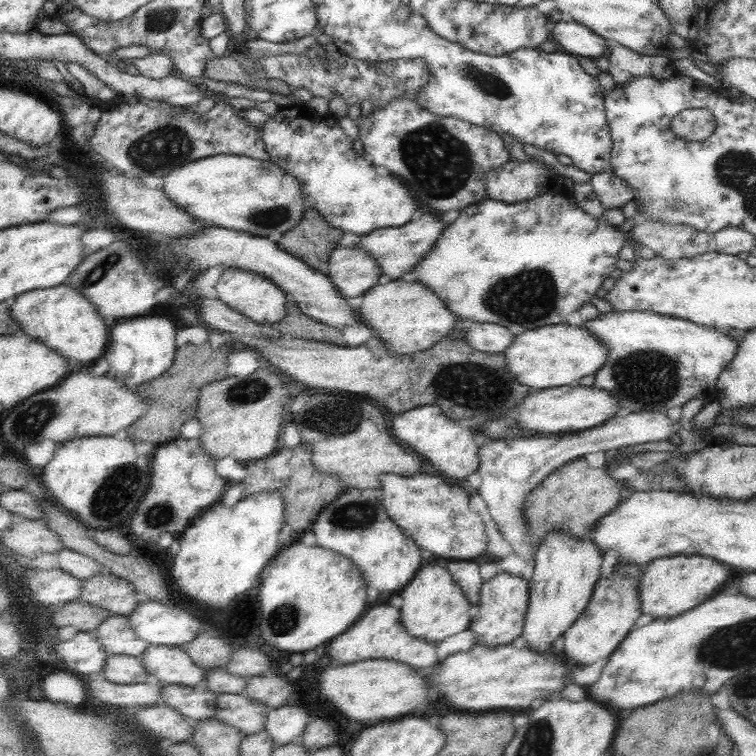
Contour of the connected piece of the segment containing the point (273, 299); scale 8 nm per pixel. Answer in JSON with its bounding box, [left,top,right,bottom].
[215,268,287,326]

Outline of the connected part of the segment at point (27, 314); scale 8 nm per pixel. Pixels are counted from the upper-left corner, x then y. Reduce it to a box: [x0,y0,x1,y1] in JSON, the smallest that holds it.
[9,284,109,364]

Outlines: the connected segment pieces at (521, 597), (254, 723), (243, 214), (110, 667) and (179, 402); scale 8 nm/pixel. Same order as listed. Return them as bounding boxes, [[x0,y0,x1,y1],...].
[[469,574,529,648],[213,694,267,736],[161,156,309,242],[101,656,147,684],[127,338,233,446]]

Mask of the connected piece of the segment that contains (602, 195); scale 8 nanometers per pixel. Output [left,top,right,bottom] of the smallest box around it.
[591,172,633,208]

